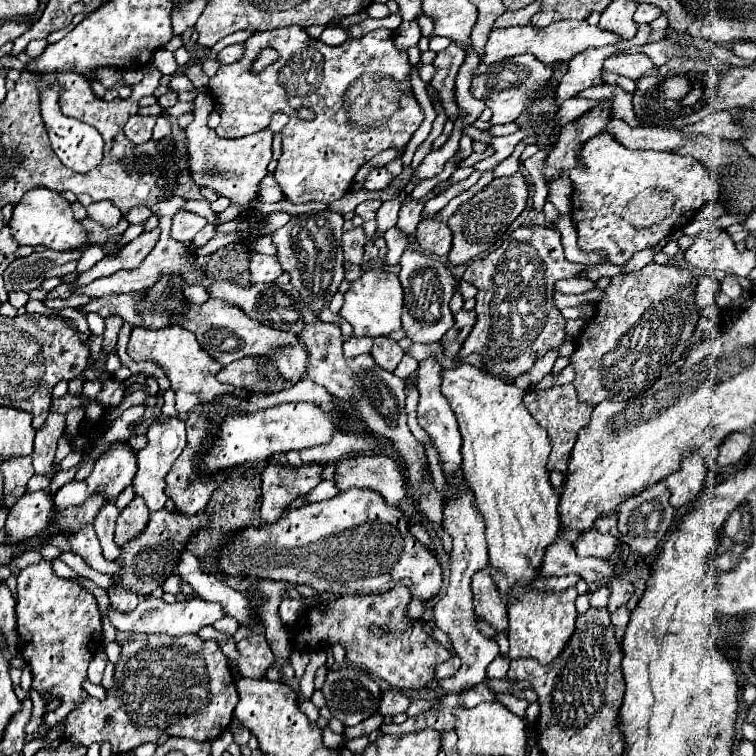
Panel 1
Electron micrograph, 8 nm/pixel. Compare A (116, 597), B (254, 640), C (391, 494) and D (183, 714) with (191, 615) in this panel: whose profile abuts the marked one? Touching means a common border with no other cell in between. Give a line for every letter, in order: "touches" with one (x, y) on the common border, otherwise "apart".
A: touches (127, 611)
B: apart
C: apart
D: touches (163, 634)

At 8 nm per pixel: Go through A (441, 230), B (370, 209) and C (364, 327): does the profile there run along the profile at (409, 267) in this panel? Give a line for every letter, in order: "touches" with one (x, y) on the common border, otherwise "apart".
A: touches (427, 252)
B: apart
C: touches (403, 299)

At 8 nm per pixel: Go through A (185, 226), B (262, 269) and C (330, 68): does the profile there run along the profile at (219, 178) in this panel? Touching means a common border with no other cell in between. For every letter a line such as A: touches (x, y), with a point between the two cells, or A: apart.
A: apart
B: apart
C: touches (240, 136)

